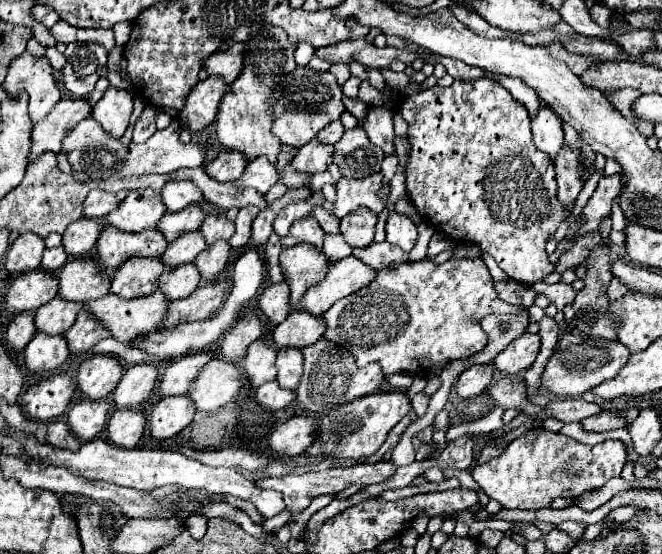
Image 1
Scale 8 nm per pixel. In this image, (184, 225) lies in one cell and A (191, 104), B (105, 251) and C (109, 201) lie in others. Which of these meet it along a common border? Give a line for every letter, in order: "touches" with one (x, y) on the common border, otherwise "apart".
A: apart
B: touches (163, 235)
C: apart

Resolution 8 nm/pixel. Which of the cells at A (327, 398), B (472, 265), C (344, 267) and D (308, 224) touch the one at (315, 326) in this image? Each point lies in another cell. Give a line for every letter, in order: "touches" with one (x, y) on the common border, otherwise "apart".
A: touches (312, 343)
B: touches (326, 325)
C: touches (309, 312)
D: apart

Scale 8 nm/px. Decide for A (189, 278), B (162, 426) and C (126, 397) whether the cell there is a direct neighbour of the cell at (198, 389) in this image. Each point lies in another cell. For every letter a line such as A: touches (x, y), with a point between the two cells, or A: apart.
A: apart
B: touches (191, 399)
C: apart

